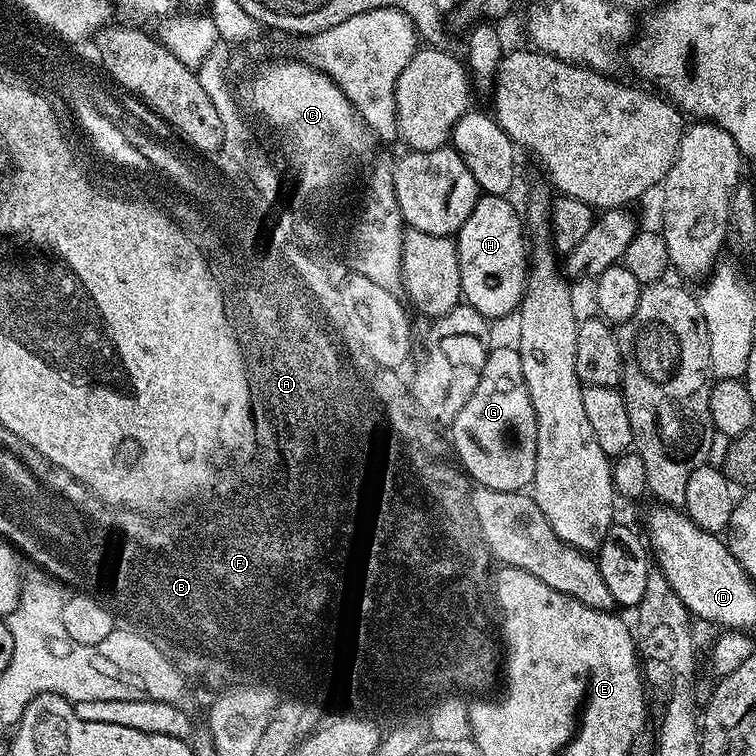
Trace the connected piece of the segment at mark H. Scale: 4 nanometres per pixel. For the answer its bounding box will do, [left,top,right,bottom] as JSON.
[455,195,530,322]

